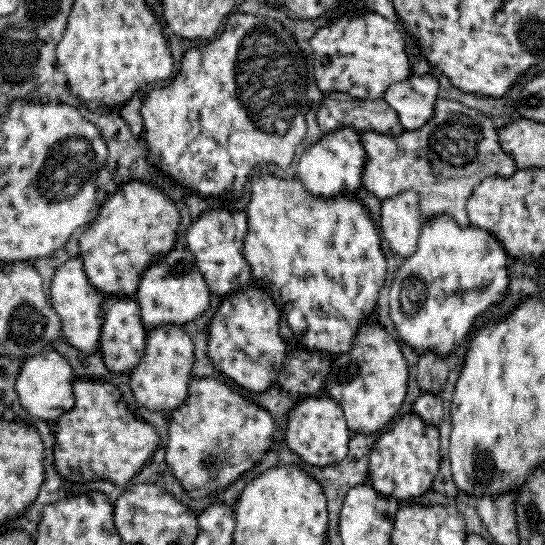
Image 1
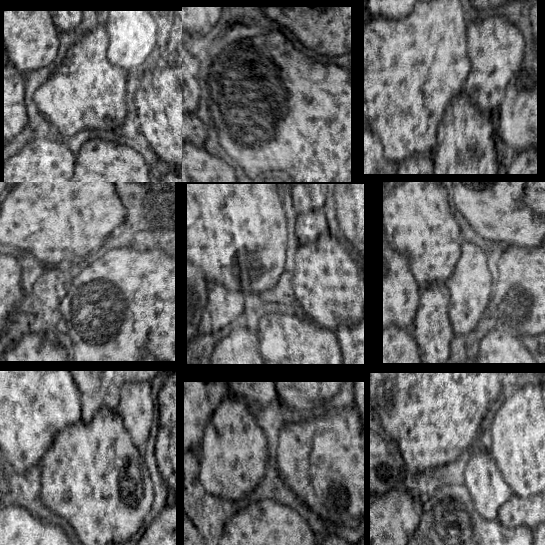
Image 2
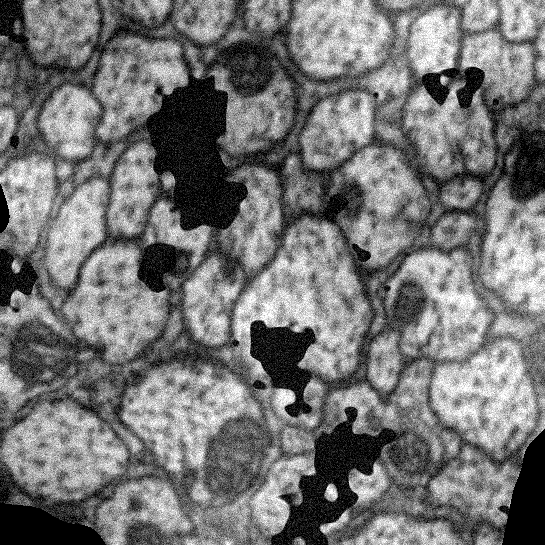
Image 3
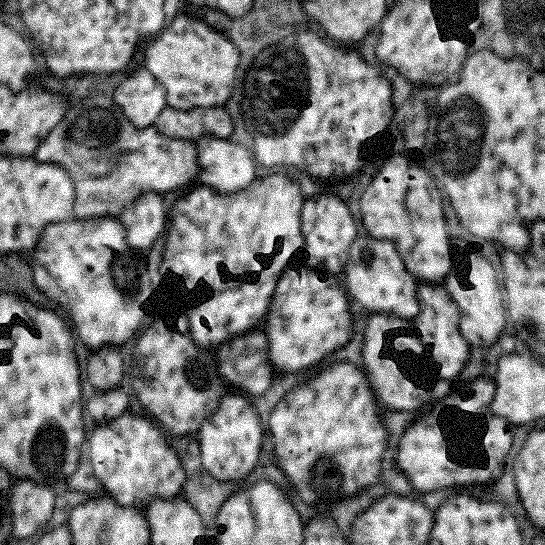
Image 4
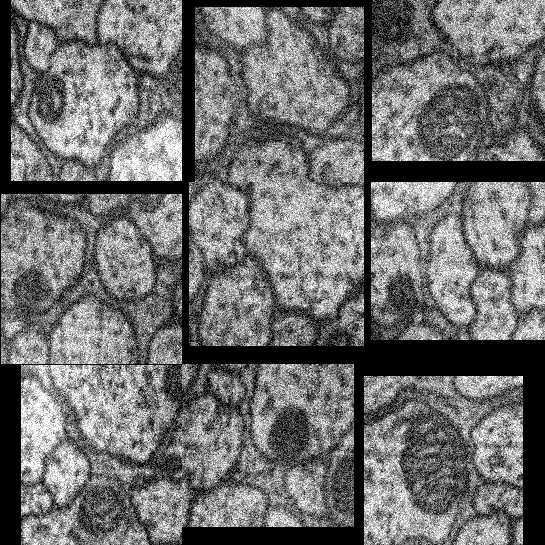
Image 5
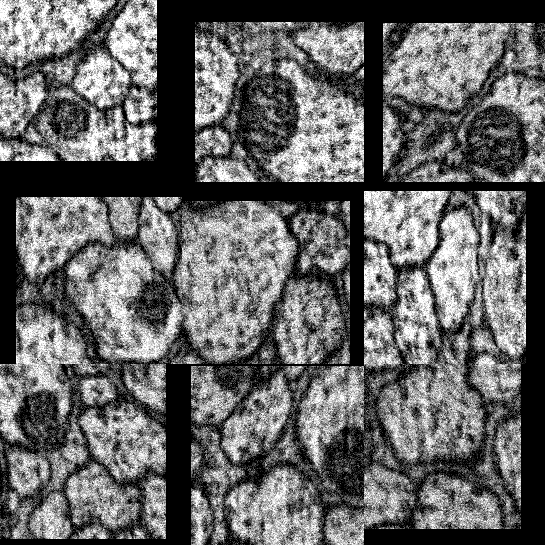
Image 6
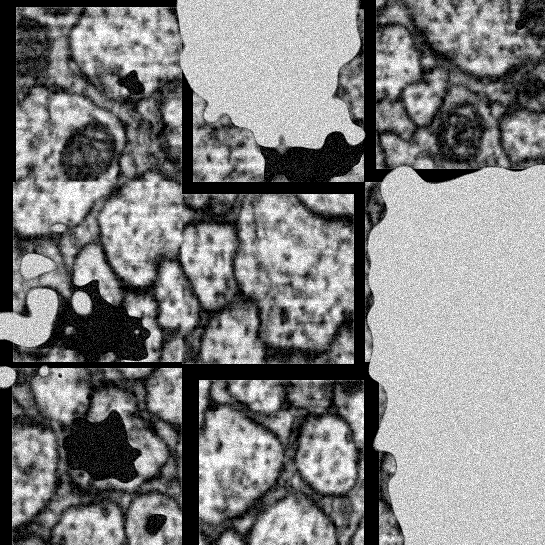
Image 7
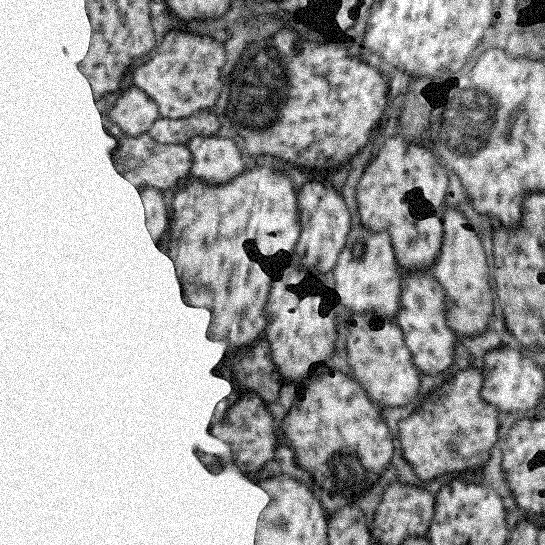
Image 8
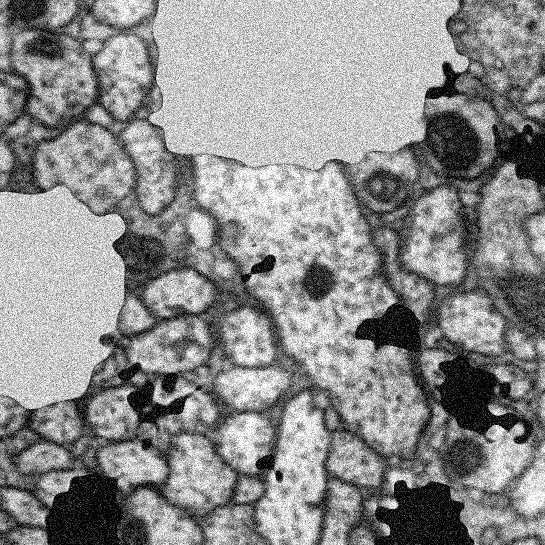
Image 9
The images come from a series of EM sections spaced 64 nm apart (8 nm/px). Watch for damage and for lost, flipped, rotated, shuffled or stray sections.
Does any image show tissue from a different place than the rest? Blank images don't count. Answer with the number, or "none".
9

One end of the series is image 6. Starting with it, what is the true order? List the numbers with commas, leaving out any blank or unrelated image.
6, 3, 8, 4, 5, 2, 1, 7

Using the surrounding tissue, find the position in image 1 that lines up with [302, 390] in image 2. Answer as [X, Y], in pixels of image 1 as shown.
[249, 368]

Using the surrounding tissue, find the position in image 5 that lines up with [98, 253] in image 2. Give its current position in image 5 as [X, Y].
[455, 57]

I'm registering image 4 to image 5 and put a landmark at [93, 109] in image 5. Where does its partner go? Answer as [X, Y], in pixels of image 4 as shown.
[83, 289]

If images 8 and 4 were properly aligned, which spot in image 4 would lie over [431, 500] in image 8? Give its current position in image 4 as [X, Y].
[429, 512]

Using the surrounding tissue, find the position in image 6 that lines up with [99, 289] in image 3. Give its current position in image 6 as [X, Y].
[418, 222]

